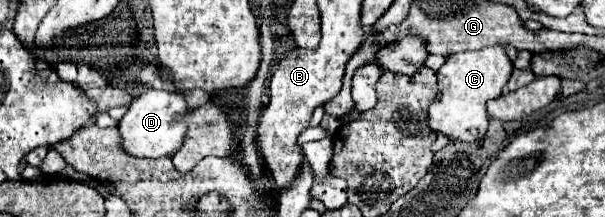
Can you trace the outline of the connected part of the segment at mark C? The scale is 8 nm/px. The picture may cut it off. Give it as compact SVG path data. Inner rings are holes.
M503 45L483 47L479 51L451 53L437 71L439 93L433 105L429 107L429 127L451 139L461 139L469 143L481 139L487 131L487 121L489 121L485 103L489 99L497 99L503 93L511 77L511 71L513 63Z

